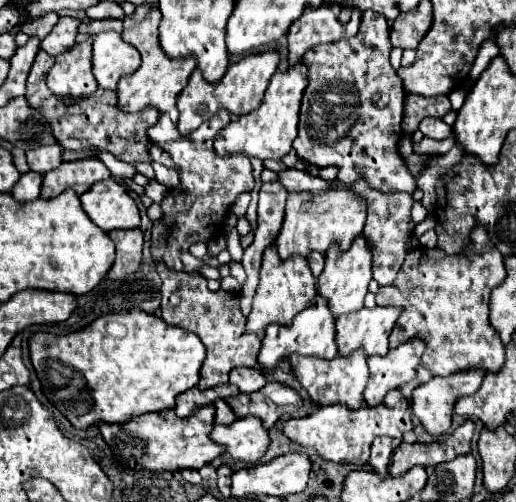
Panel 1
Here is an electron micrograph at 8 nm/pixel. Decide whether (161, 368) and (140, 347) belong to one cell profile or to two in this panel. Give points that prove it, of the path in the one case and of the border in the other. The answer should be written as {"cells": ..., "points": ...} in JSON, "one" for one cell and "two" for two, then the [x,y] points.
{"cells":"one","points":[[152,357]]}

